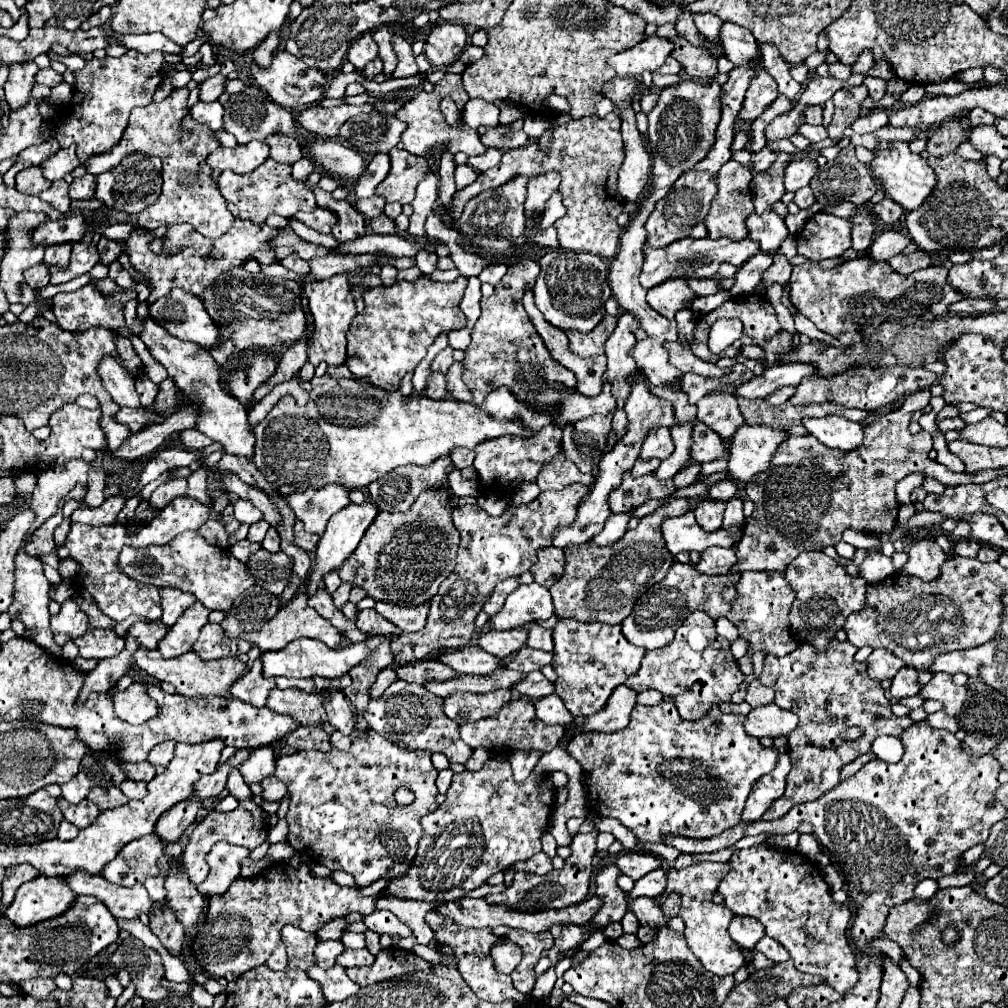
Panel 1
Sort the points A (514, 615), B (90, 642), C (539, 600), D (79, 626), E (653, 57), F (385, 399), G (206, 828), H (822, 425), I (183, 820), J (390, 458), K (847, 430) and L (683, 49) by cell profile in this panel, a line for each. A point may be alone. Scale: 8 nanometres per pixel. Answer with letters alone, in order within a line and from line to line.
A C
B
D
E
F J
G
H K
I
L

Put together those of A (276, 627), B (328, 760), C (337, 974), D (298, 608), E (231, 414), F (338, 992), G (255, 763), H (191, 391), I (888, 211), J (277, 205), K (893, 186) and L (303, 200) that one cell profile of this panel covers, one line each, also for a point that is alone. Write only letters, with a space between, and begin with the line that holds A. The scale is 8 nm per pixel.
A D
B
C F
E H
G
I
J L
K

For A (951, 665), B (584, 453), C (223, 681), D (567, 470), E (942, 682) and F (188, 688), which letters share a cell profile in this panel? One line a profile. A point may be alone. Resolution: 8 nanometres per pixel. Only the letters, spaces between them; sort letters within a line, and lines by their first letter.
A
B
C F
D
E

